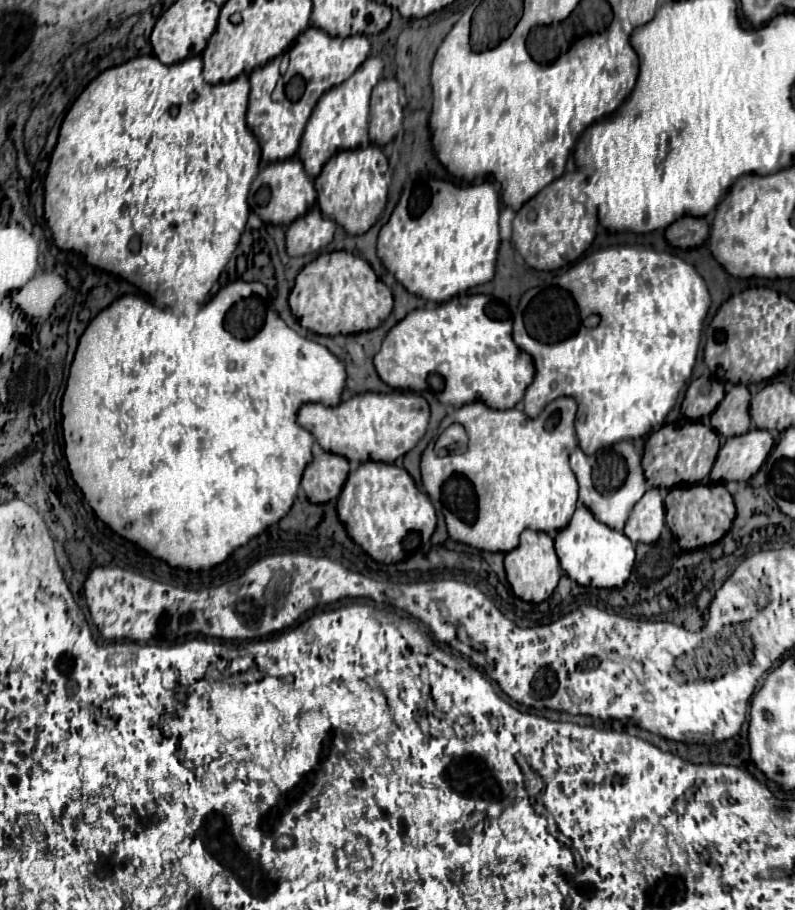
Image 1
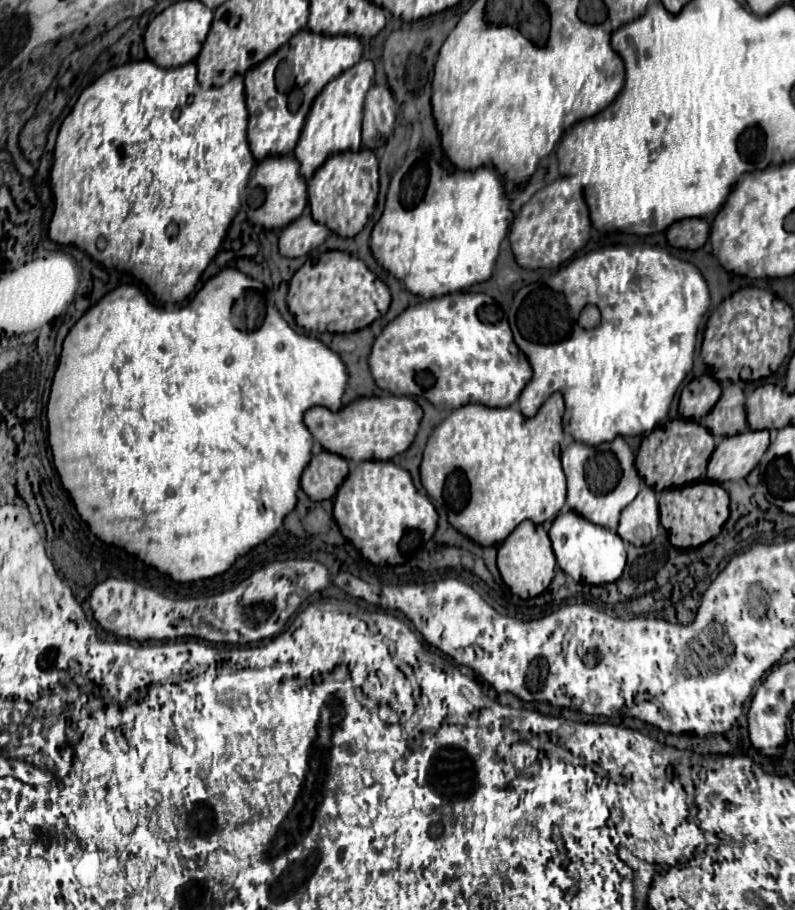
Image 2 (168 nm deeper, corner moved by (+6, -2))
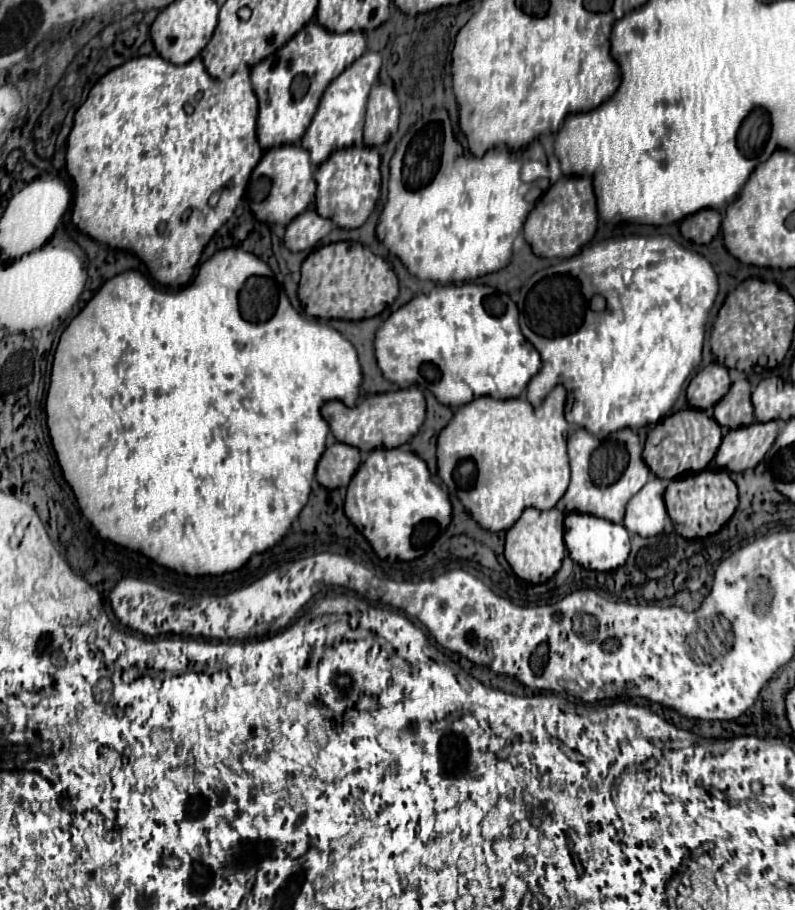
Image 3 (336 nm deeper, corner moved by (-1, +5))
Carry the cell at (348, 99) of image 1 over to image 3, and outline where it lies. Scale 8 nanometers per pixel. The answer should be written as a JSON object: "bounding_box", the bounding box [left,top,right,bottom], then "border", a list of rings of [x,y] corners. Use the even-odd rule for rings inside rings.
{"bounding_box":[302,53,382,169],"border":[[[364,53],[358,61],[354,61],[344,73],[340,73],[324,91],[318,111],[302,137],[302,147],[310,153],[310,163],[316,169],[334,149],[344,149],[350,145],[364,145],[362,141],[362,127],[364,127],[364,113],[366,101],[372,83],[378,79],[382,59],[378,53]]]}

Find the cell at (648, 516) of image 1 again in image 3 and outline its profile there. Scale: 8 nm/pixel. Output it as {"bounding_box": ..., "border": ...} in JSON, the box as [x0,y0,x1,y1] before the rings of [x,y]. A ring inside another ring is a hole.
{"bounding_box":[624,477,666,537],"border":[[[652,477],[642,487],[642,493],[636,493],[630,499],[630,505],[626,505],[626,519],[624,519],[624,527],[628,529],[628,533],[652,537],[664,529],[666,507],[662,495],[664,495],[662,479]]]}

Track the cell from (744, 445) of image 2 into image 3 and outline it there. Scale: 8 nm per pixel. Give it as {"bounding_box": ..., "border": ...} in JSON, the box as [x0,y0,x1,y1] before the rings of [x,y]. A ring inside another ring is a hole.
{"bounding_box":[714,423,776,473],"border":[[[752,423],[748,427],[732,429],[722,437],[722,445],[714,457],[716,467],[728,473],[754,469],[776,439],[776,423]]]}

